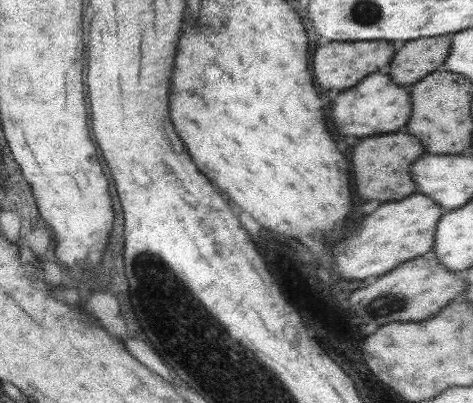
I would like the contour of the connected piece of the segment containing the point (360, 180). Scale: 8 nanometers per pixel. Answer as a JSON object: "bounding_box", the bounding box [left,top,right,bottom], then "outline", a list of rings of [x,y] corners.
{"bounding_box":[352,132,424,202],"outline":[[[398,132],[398,134],[364,138],[358,146],[354,146],[352,152],[352,166],[354,166],[358,194],[364,200],[386,202],[386,200],[400,200],[404,196],[410,196],[412,192],[418,192],[410,174],[410,164],[416,162],[422,154],[424,154],[424,144],[412,134]]]}

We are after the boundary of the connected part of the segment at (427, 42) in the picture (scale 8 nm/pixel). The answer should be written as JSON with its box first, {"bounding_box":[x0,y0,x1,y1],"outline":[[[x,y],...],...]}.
{"bounding_box":[390,33,453,84],"outline":[[[453,33],[406,41],[394,56],[390,76],[396,84],[414,84],[420,78],[444,68],[450,54]]]}

